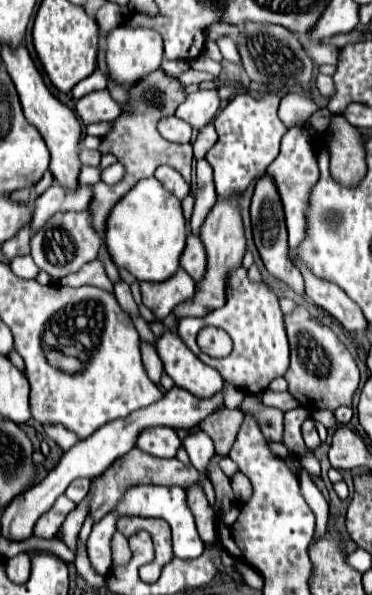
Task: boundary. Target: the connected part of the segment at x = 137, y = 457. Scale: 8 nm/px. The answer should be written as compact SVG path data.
M133 448L127 452L123 458L117 458L101 476L91 478L91 488L89 488L89 516L93 522L99 522L105 514L109 514L125 488L137 486L137 484L155 484L155 486L181 486L189 488L193 486L193 466L185 466L177 458L157 458L153 454L147 454L139 448Z

